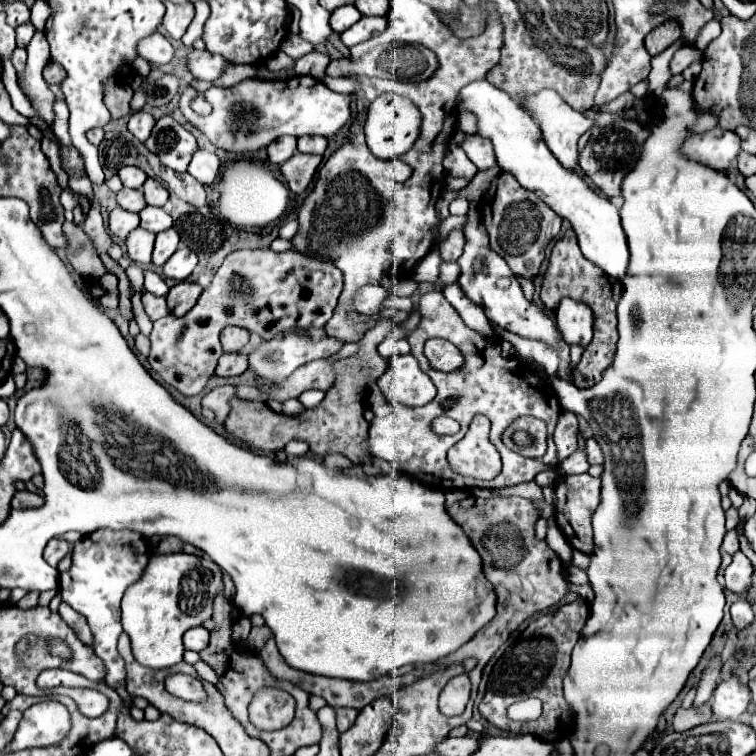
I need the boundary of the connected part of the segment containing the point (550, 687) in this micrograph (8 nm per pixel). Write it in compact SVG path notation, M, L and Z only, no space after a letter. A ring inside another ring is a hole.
M577 599L573 603L559 607L553 613L547 613L531 621L527 629L521 631L515 645L511 645L493 667L495 679L479 705L483 719L487 719L491 725L499 729L513 731L513 733L531 733L547 743L557 743L563 737L567 737L567 733L571 733L575 727L575 715L573 715L571 705L563 697L561 681L565 673L569 671L571 651L575 643L579 641L579 633L587 617L589 617L589 603L583 599ZM521 695L537 697L543 701L543 713L539 719L529 721L529 723L515 723L507 717L507 707L515 703Z

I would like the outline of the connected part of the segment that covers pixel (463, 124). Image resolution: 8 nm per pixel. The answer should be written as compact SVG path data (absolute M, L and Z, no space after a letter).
M459 113L459 129L473 135L475 133L475 117L471 113Z

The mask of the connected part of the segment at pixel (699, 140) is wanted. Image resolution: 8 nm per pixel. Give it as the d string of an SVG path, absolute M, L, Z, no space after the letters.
M713 129L701 135L691 135L683 145L683 155L691 161L703 163L717 171L727 171L741 151L737 133L727 129Z

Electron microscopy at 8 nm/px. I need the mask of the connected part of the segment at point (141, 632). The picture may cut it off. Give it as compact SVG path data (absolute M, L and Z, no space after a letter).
M167 553L167 555L151 555L145 573L135 581L121 601L121 623L123 631L131 639L133 655L137 661L151 669L165 669L179 661L183 661L183 635L187 629L201 627L213 615L213 597L223 593L223 577L221 569L209 557L195 557L187 553Z

